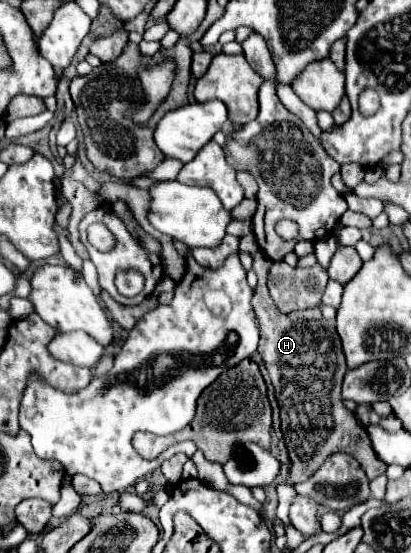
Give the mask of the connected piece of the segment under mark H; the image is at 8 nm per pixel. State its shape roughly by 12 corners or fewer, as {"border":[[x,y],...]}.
{"border":[[254,253],[258,353],[280,407],[292,483],[334,451],[386,465],[342,405],[348,367],[320,305],[280,313]]}

